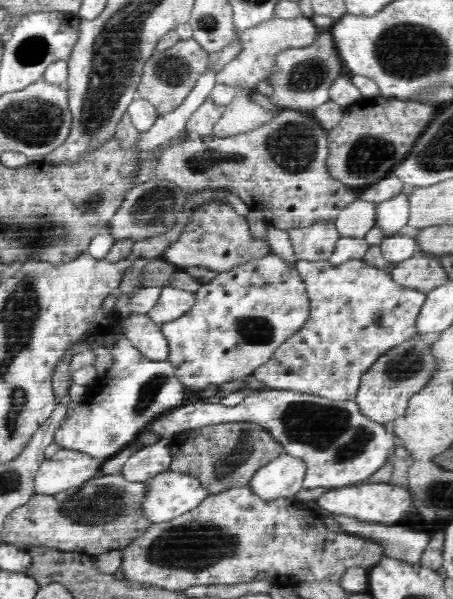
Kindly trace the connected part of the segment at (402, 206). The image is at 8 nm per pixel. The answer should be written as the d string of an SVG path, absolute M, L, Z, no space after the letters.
M403 190L396 197L377 204L375 224L384 231L386 238L400 233L408 224L409 216L408 191Z

